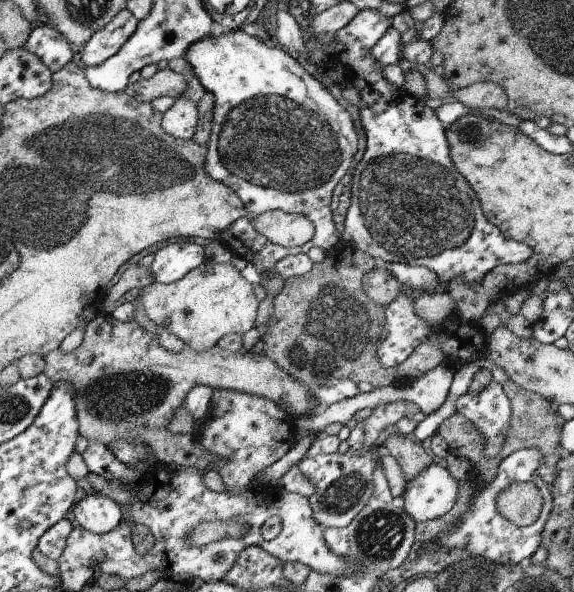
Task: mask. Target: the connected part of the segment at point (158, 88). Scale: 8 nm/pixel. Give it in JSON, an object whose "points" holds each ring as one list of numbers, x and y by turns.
{"points":[[162,65,150,79,143,79,136,83,127,84,125,93,130,94,137,101,151,102,157,97,168,95,175,99,183,96,187,91,187,79,183,74]]}

